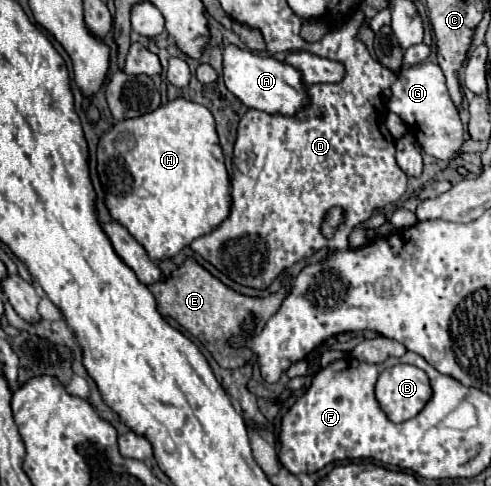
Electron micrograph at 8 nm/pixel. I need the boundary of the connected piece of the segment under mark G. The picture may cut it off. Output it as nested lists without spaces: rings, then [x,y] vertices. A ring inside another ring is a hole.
[[[423,61],[419,65],[403,69],[397,75],[397,81],[391,85],[391,91],[393,95],[389,99],[389,109],[403,119],[409,133],[413,133],[413,137],[427,155],[433,155],[441,161],[449,161],[453,155],[457,155],[459,147],[463,145],[465,131],[459,113],[449,99],[445,75],[441,67],[437,67],[437,63]]]

